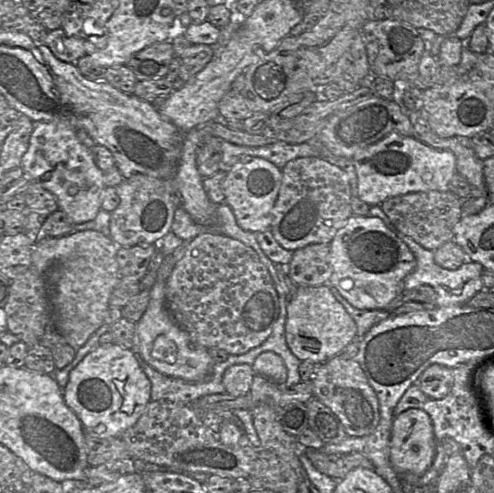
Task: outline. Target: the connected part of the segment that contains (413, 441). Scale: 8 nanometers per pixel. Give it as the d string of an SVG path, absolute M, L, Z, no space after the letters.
M410 408L394 417L389 460L396 472L423 475L432 465L437 441L427 412Z

